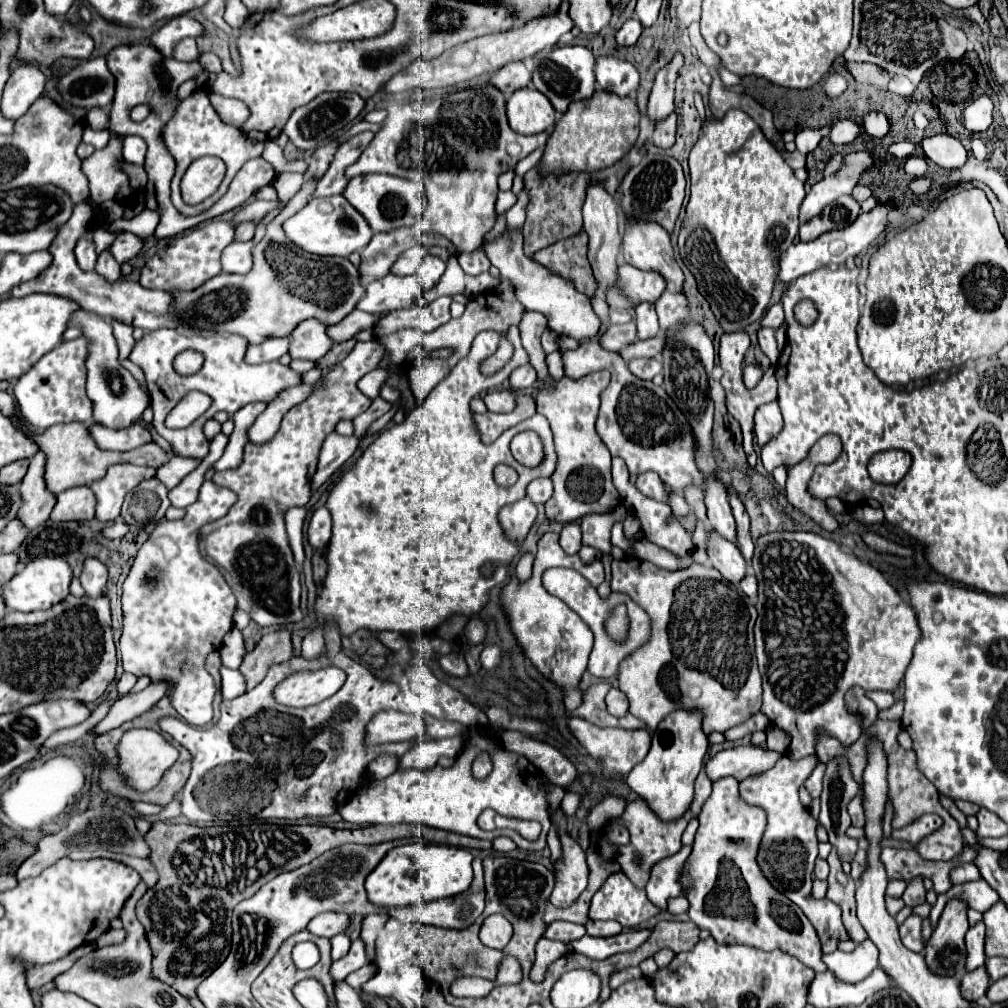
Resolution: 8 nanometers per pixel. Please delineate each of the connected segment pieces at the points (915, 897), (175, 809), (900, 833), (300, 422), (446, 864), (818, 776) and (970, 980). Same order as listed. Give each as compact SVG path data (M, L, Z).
M914 877L912 881L908 881L908 887L906 887L902 899L910 907L916 907L916 905L926 901L926 889L924 889L924 883L922 883L922 877Z
M180 793L174 795L174 799L156 815L156 821L170 821L172 817L180 815Z
M924 815L920 819L916 819L914 823L898 829L898 831L892 831L892 837L898 839L898 841L908 841L910 845L916 845L920 843L920 839L924 839L928 833L936 831L940 827L940 817L938 815Z
M358 341L352 353L324 375L324 385L286 413L278 435L270 443L246 443L242 465L234 471L214 473L212 477L216 485L220 483L234 491L238 501L224 517L200 529L200 553L220 569L238 599L238 607L262 627L304 619L300 611L300 575L288 545L284 515L288 509L308 503L310 481L326 435L334 431L338 421L352 421L372 403L358 391L356 383L362 375L378 367L384 353L378 341Z
M408 843L394 847L378 863L378 867L366 879L368 899L376 905L402 907L416 903L418 899L432 901L452 897L466 891L472 883L472 855L467 849L436 845L436 843Z
M818 763L818 767L814 769L814 773L808 777L808 781L806 781L806 785L804 785L814 799L816 799L816 797L820 795L820 791L822 791L822 775L824 775L824 765Z
M984 967L976 969L976 971L968 971L962 981L960 981L960 993L964 995L964 999L968 999L970 1003L976 1003L980 997L986 995L986 989L990 985L988 973Z

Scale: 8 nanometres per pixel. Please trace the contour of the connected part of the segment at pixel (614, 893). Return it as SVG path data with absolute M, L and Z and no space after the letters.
M624 871L610 875L590 901L590 919L614 919L622 927L638 927L640 923L658 915L660 909L638 889Z

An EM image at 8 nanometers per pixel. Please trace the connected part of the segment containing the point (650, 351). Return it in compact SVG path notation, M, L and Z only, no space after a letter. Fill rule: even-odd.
M652 337L652 339L630 343L628 347L624 347L624 351L618 351L618 353L628 363L638 357L660 357L662 349L664 349L664 337Z

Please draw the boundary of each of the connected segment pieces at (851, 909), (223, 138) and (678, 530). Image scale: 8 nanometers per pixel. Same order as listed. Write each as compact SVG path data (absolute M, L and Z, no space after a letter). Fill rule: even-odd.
M832 851L828 855L828 865L830 865L830 875L828 875L828 895L826 897L842 909L842 921L844 921L844 927L846 927L850 939L864 941L866 931L856 917L856 899L854 899L856 881L842 871L842 863L840 863L836 851Z
M206 87L202 89L196 89L190 97L186 97L180 107L176 109L176 115L172 115L170 123L166 123L166 127L162 127L162 141L166 145L166 149L170 151L170 155L176 159L176 175L172 179L172 203L174 207L182 213L182 215L198 215L198 213L204 213L206 209L210 209L228 189L230 181L234 179L234 175L238 173L238 169L248 161L248 159L254 159L254 157L260 157L262 151L264 151L264 143L260 141L250 141L240 129L230 129L230 125L222 123L220 117L216 115L214 107L210 105L210 91ZM204 155L216 155L220 157L224 163L226 163L226 177L222 181L222 185L218 187L218 193L212 195L212 201L202 201L200 205L186 205L180 197L180 179L186 171L186 167L196 161L198 157L204 157Z
M614 457L614 459L612 459L612 483L616 485L616 491L620 493L622 501L628 503L628 505L634 509L634 513L636 513L640 525L642 525L644 537L646 537L648 541L652 541L652 543L656 543L656 545L660 545L660 547L672 551L674 555L680 555L680 557L692 555L694 545L692 545L692 541L690 541L690 535L688 535L688 531L684 531L684 527L680 527L680 521L674 517L672 509L670 509L668 505L664 505L664 503L654 501L654 499L646 499L646 497L630 483L628 477L630 477L630 475L628 475L626 463L624 463L620 457Z

